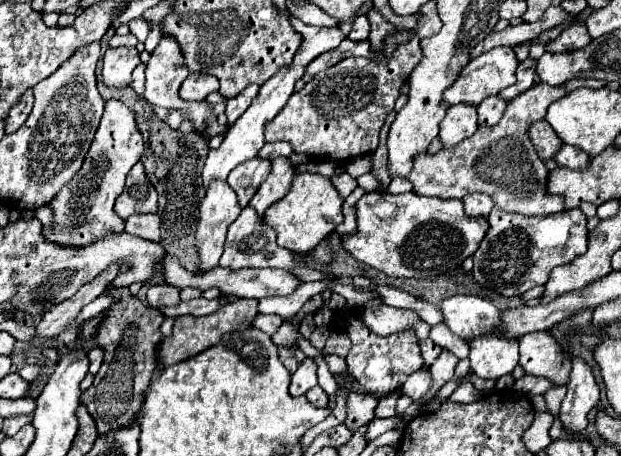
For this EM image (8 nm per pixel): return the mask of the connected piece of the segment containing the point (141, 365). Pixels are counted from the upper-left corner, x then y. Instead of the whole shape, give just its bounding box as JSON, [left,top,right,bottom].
[80,287,166,435]

